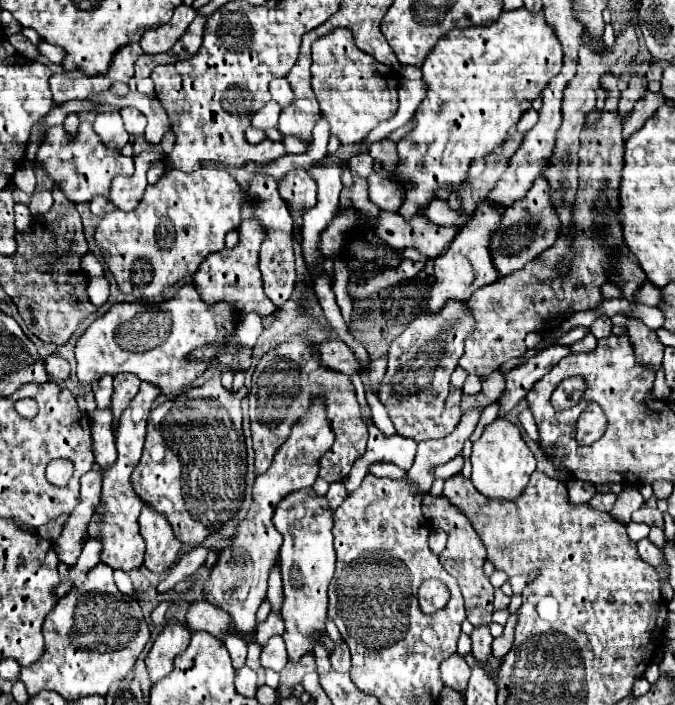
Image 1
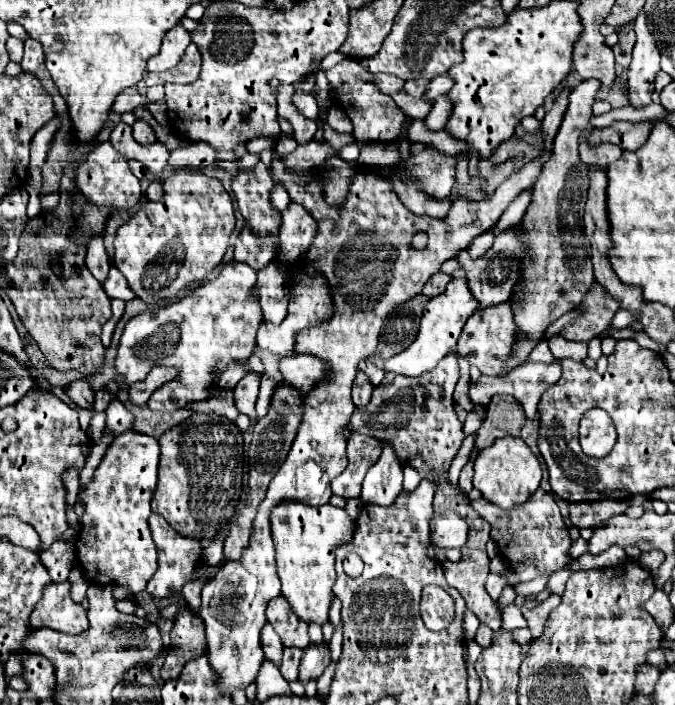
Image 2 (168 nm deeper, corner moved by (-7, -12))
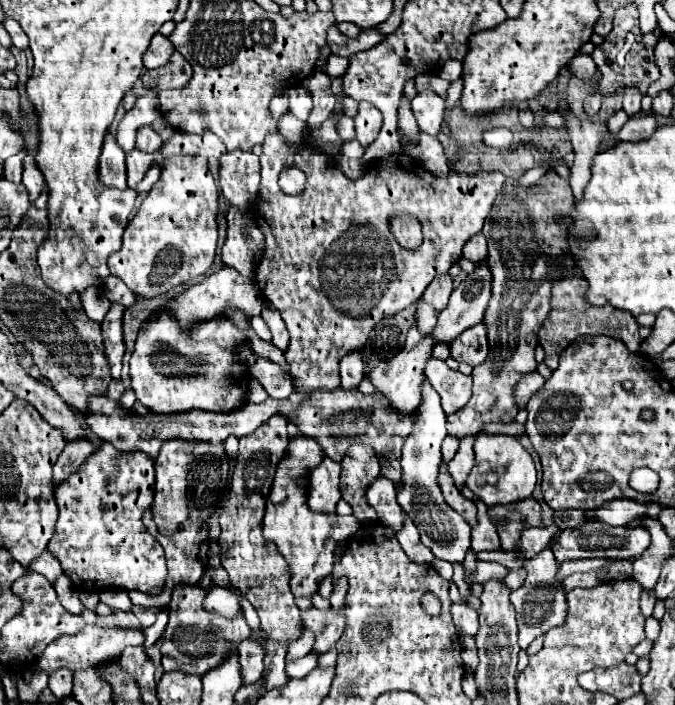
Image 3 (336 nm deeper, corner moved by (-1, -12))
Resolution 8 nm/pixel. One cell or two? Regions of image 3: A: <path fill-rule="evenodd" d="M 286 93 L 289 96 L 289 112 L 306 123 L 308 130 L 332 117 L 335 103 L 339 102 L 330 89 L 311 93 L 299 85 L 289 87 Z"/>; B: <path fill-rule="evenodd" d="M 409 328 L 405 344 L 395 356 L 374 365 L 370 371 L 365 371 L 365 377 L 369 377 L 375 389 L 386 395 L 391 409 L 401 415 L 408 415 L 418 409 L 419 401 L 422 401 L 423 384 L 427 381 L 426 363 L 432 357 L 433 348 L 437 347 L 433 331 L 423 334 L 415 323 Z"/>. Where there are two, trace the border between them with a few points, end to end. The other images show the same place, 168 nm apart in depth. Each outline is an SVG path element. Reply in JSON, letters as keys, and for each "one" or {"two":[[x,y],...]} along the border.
{"A":{"two":[[311,93],[312,106],[305,122]]},"B":"one"}

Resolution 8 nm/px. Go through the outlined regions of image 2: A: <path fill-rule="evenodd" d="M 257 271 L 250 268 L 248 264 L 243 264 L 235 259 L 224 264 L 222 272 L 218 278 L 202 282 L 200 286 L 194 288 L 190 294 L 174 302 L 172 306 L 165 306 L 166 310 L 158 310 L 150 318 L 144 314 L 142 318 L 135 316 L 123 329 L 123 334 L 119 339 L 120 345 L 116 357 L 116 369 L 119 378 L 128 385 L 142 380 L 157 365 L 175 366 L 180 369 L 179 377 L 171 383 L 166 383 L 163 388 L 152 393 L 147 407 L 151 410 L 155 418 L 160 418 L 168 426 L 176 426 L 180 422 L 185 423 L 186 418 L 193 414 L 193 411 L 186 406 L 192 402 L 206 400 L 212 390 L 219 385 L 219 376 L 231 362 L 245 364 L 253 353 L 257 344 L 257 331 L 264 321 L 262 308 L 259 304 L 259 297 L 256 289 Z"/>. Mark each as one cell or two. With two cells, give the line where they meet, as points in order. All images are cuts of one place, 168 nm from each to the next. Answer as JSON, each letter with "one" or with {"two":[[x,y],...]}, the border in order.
{"A":"one"}

